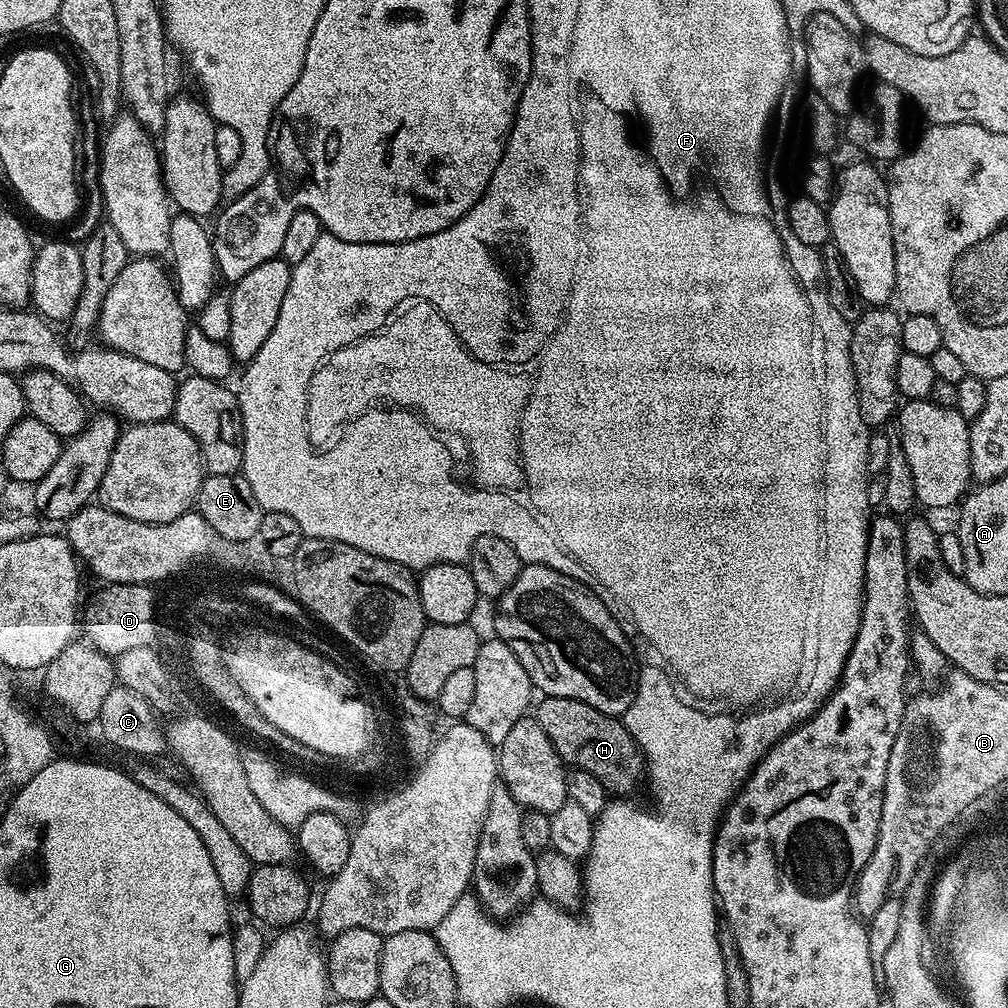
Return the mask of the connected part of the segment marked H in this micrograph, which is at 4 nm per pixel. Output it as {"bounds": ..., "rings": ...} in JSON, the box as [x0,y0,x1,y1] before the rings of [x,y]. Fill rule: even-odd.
{"bounds":[534,696,646,798],"rings":[[[544,696],[541,704],[534,708],[534,718],[542,730],[546,730],[546,738],[554,746],[565,765],[581,768],[602,782],[608,793],[624,798],[636,787],[641,787],[646,776],[646,761],[640,753],[640,747],[626,730],[623,719],[606,714],[602,710],[594,710],[586,702],[578,702],[574,698],[558,698]]]}

